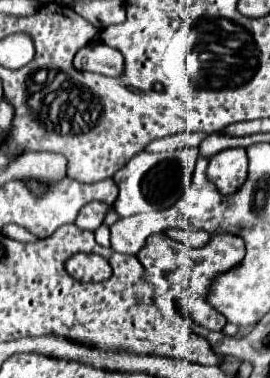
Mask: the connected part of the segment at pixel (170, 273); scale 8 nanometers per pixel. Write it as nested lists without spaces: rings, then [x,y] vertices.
[[[153,234],[147,238],[141,252],[137,252],[137,258],[145,268],[145,276],[155,286],[157,294],[163,298],[171,298],[183,316],[191,316],[199,326],[205,326],[209,330],[223,330],[223,326],[227,324],[225,316],[207,302],[209,288],[219,274],[237,266],[243,256],[243,240],[231,234],[213,234],[211,242],[203,248],[189,248],[165,234]]]

